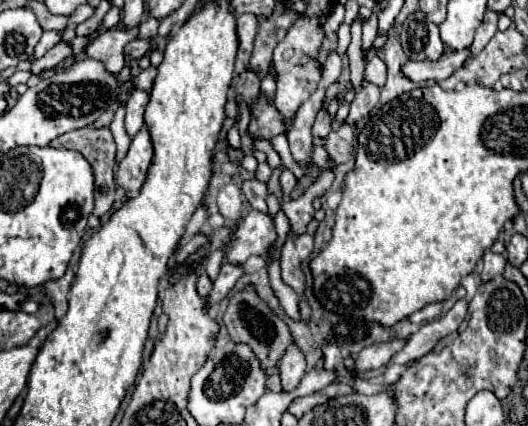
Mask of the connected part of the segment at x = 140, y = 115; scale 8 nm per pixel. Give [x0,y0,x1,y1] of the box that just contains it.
[126,90,148,138]

